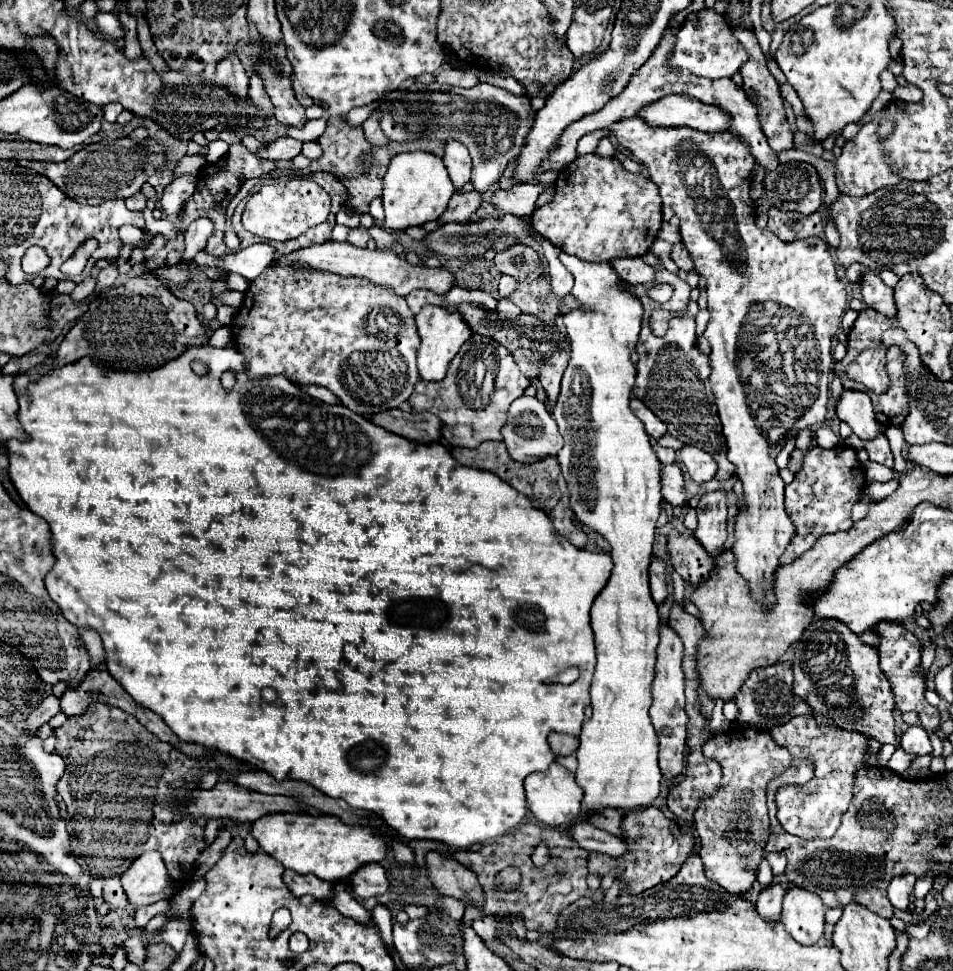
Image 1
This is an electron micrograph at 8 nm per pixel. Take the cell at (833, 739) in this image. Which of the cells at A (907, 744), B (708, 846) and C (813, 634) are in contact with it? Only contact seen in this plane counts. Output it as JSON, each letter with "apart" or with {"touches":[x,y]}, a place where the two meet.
{"A":"apart","B":{"touches":[779,743]},"C":{"touches":[850,731]}}

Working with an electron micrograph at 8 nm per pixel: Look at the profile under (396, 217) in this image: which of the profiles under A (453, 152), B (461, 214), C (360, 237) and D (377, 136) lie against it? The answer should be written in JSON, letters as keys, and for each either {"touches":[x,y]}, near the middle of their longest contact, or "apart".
{"A":{"touches":[448,174]},"B":{"touches":[447,205]},"C":"apart","D":"apart"}

